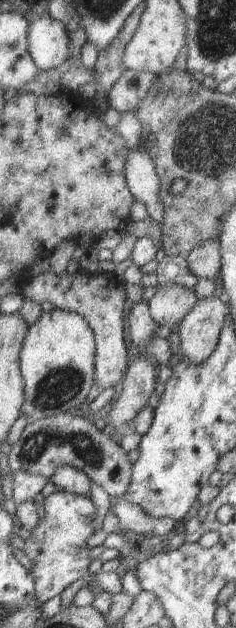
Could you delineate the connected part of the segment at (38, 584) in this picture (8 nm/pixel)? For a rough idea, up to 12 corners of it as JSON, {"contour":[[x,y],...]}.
{"contour":[[56,490],[24,540],[36,598],[91,574],[90,496]]}

